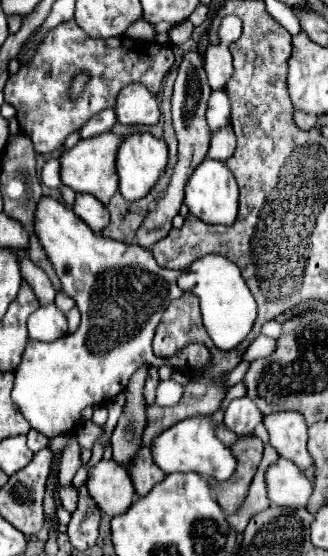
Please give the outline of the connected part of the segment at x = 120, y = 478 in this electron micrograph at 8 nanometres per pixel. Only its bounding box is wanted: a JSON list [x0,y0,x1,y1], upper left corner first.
[86,460,134,516]

